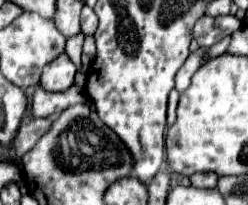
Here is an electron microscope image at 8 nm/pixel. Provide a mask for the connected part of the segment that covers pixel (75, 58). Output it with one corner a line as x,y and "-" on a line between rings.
76,35
76,37
72,37
72,39
66,41
66,53
70,55
72,63
74,63
78,69
84,67
84,65
82,65
82,59
80,59
80,55
82,55
82,41
84,41
84,35

